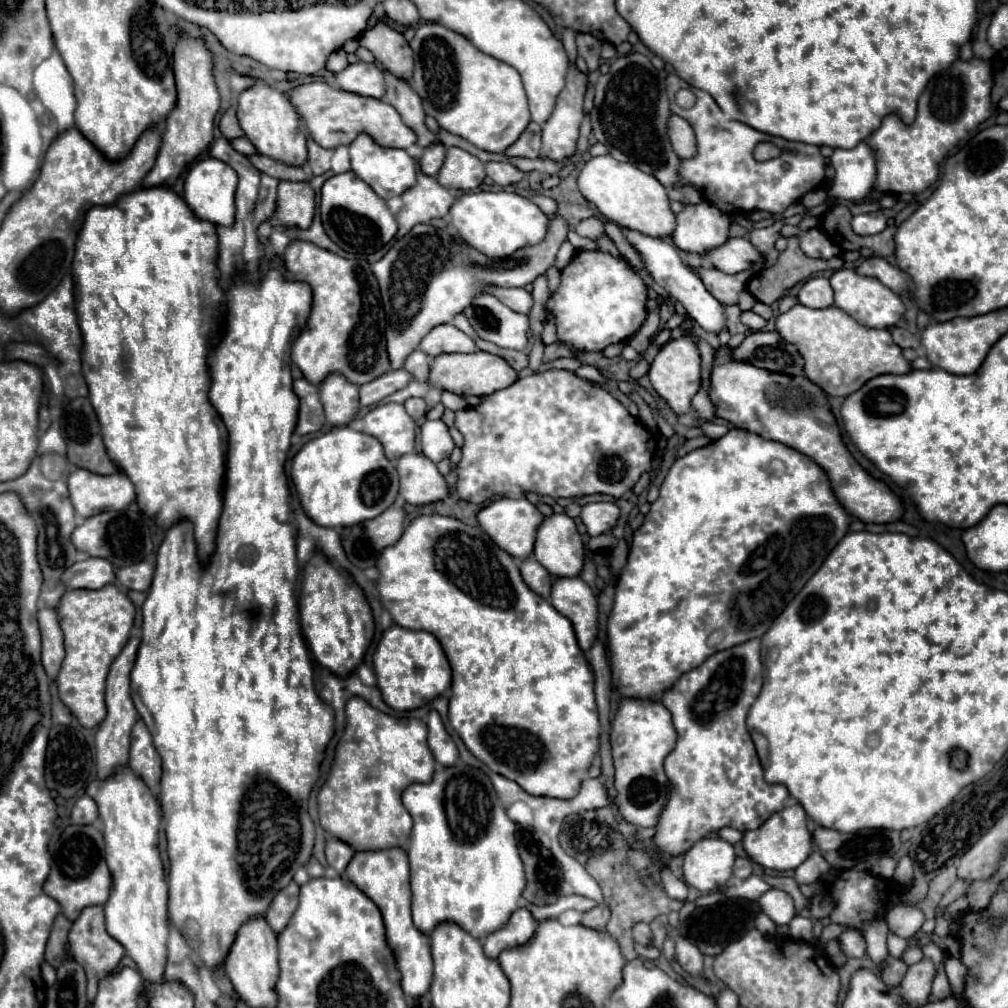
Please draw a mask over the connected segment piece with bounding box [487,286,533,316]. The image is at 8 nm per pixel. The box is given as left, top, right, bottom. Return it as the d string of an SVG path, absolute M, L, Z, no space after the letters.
M491 286L491 288L487 288L487 292L497 296L505 306L509 306L511 310L515 310L519 314L529 316L529 312L533 308L533 296L525 288L497 288L497 286Z

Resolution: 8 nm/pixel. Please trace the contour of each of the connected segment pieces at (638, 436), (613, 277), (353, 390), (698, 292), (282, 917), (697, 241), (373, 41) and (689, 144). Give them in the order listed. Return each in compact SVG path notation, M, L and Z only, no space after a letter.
M547 370L521 378L487 396L479 406L457 412L455 426L465 436L463 460L457 464L457 492L471 502L483 502L493 494L523 498L529 490L551 498L585 494L609 494L621 498L635 486L641 474L651 470L657 446L647 428L643 428L619 400L567 370Z
M579 250L561 270L561 284L549 296L545 310L555 320L557 340L577 350L601 352L637 334L647 318L647 286L623 258L601 250Z
M329 374L319 384L319 398L333 426L347 426L359 410L359 386L353 386L343 374Z
M627 230L625 236L627 236L627 240L639 250L639 254L643 256L645 266L647 266L651 278L653 278L661 288L665 288L673 298L677 298L677 300L685 306L689 318L693 318L703 330L713 332L713 334L719 334L721 330L727 328L727 316L725 316L723 304L721 304L719 300L715 300L715 298L707 292L707 288L703 286L701 278L699 278L689 266L685 266L685 264L681 262L681 258L679 258L679 254L677 254L677 250L675 250L673 244L667 244L667 242L663 242L663 240L659 240L659 238L643 236L641 232L635 232L635 230Z
M289 882L285 890L279 890L275 894L269 910L265 912L265 920L269 922L273 932L281 932L287 926L289 918L293 916L293 910L297 908L297 898L299 898L299 886L295 882Z
M685 202L683 210L675 218L677 226L673 232L673 242L679 250L705 254L709 248L719 246L729 238L731 218L709 202Z
M377 22L371 30L361 34L359 44L371 50L375 60L379 60L391 74L411 82L413 50L401 32L393 30L387 22Z
M673 114L669 120L669 126L667 126L667 134L669 134L671 146L679 158L693 158L697 154L695 132L683 118Z

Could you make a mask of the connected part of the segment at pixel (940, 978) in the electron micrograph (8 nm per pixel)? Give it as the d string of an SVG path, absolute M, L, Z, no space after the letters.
M939 966L937 976L935 976L935 980L933 980L933 994L935 994L939 1000L945 998L945 996L949 996L949 984L947 984L947 974L945 974L943 966Z

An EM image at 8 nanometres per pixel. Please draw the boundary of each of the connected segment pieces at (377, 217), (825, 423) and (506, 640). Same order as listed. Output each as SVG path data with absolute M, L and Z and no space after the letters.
M353 172L331 176L321 188L321 220L327 236L345 252L367 256L381 250L397 234L395 216L389 212L387 202L379 198L361 178Z
M719 348L715 352L709 396L717 416L729 420L737 428L787 444L825 468L839 502L851 516L875 524L889 524L903 518L903 504L899 496L859 466L841 438L841 428L833 416L829 396L821 390L821 386L809 382L809 378L789 378L787 374L757 370L757 366L749 366L747 362L731 360L729 348Z
M439 514L415 518L405 528L399 542L395 542L393 546L389 546L381 552L381 556L377 560L377 568L381 574L377 580L377 590L379 590L383 606L391 614L393 622L403 628L427 630L427 632L435 634L445 650L445 656L449 652L449 664L453 668L449 722L455 728L455 732L461 736L461 740L465 742L469 752L475 758L479 758L481 762L485 762L489 766L489 770L493 770L497 774L505 774L505 778L513 778L513 782L517 782L527 794L533 794L533 796L541 794L541 796L549 796L549 798L573 798L573 794L577 794L577 790L581 788L581 782L585 780L587 770L599 752L599 716L597 716L597 702L595 702L595 676L583 656L583 650L577 644L571 622L563 614L553 610L553 606L545 598L541 598L539 594L529 590L529 586L523 582L523 578L519 574L519 566L513 556L509 556L505 550L501 550L479 526L477 528L467 526L467 524L459 522L457 518L439 516Z

